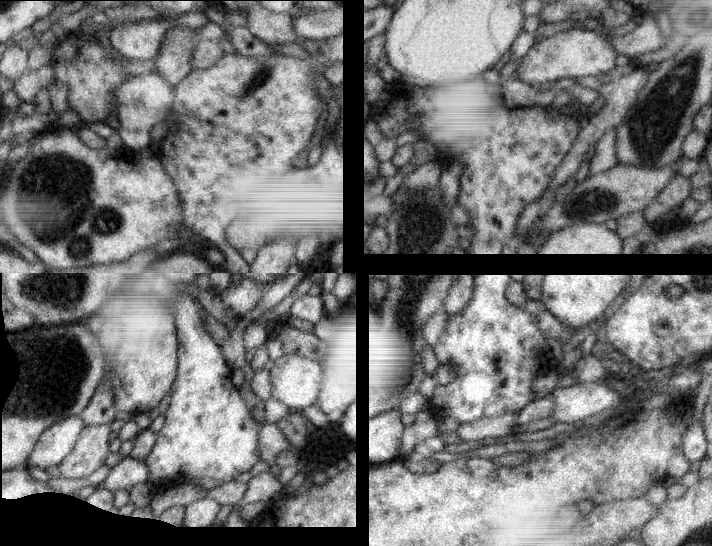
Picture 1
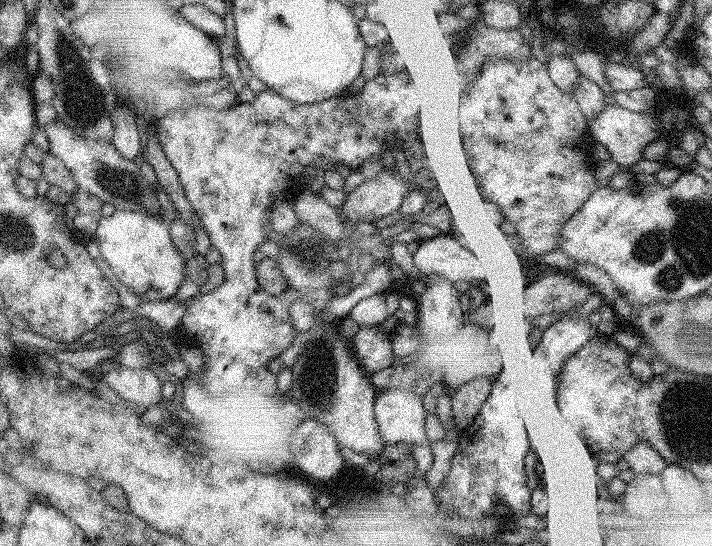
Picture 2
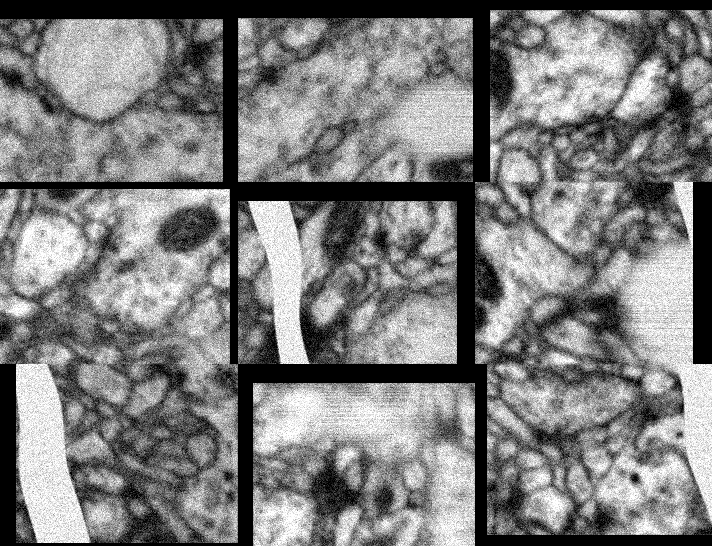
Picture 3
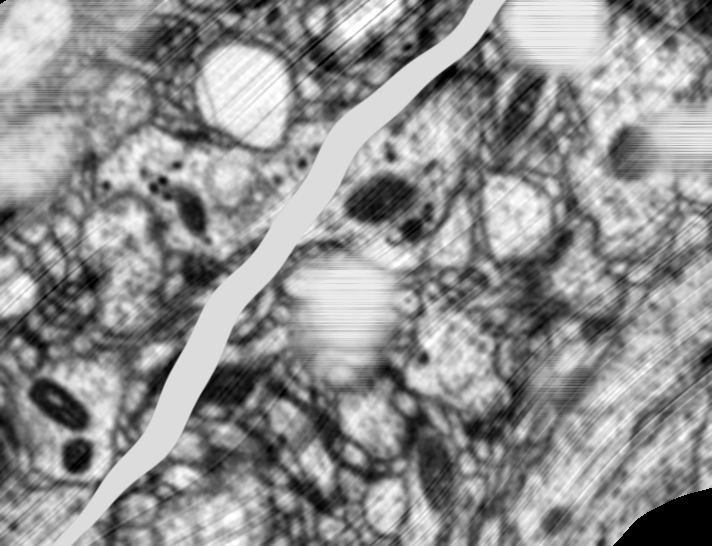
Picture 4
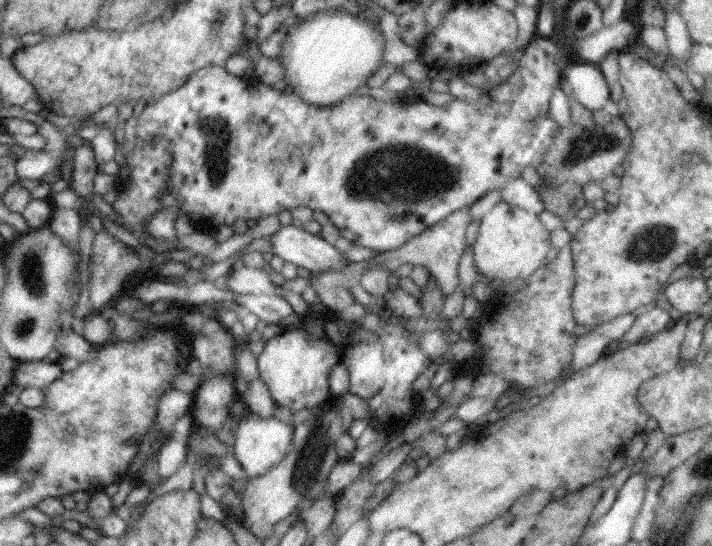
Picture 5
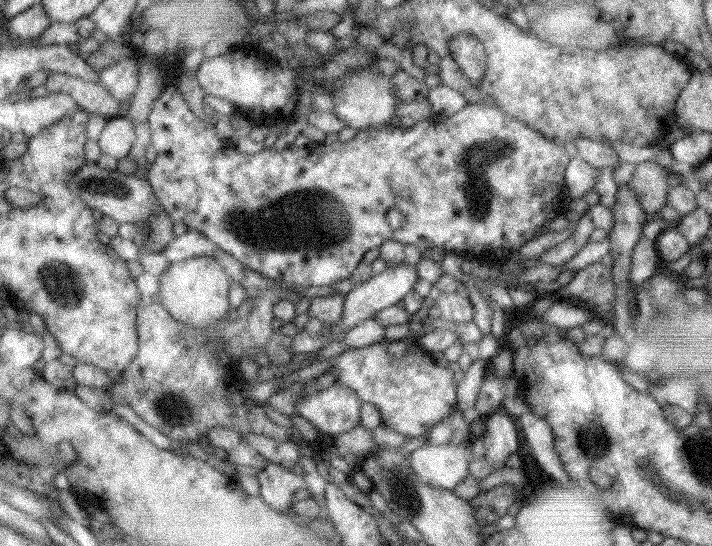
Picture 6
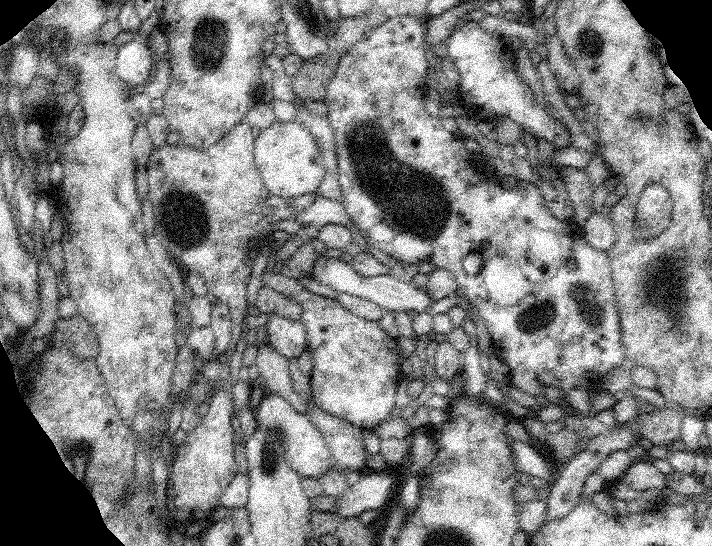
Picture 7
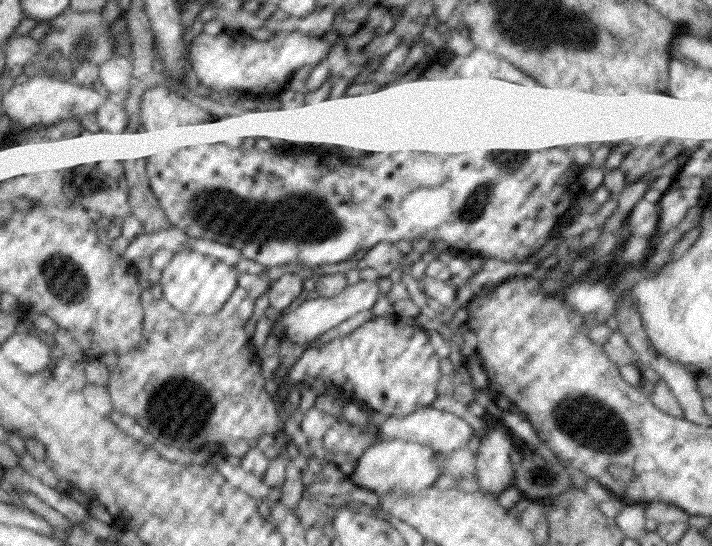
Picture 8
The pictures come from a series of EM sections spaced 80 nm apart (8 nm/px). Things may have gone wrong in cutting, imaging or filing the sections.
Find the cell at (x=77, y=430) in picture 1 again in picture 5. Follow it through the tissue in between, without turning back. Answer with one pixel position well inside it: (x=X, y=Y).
(x=13, y=530)

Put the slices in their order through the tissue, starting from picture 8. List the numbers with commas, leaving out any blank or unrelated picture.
8, 7, 6, 5, 4, 3, 2, 1

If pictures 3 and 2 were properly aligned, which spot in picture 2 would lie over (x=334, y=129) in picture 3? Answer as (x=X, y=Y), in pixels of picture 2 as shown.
(x=109, y=485)

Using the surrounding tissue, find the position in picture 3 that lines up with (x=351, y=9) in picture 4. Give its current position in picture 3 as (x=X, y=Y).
(x=274, y=398)

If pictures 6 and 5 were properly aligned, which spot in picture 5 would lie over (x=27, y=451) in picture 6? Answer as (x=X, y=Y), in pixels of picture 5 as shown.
(x=683, y=390)

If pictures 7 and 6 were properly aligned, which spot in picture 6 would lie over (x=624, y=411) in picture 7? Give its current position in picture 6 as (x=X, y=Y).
(x=608, y=203)

